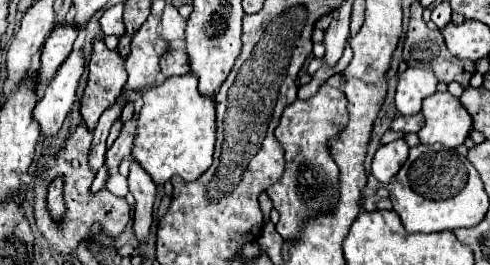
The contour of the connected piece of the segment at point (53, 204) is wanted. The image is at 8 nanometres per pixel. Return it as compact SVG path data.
M55 179L51 187L47 189L47 211L55 219L63 219L63 211L67 211L63 203L63 179Z

